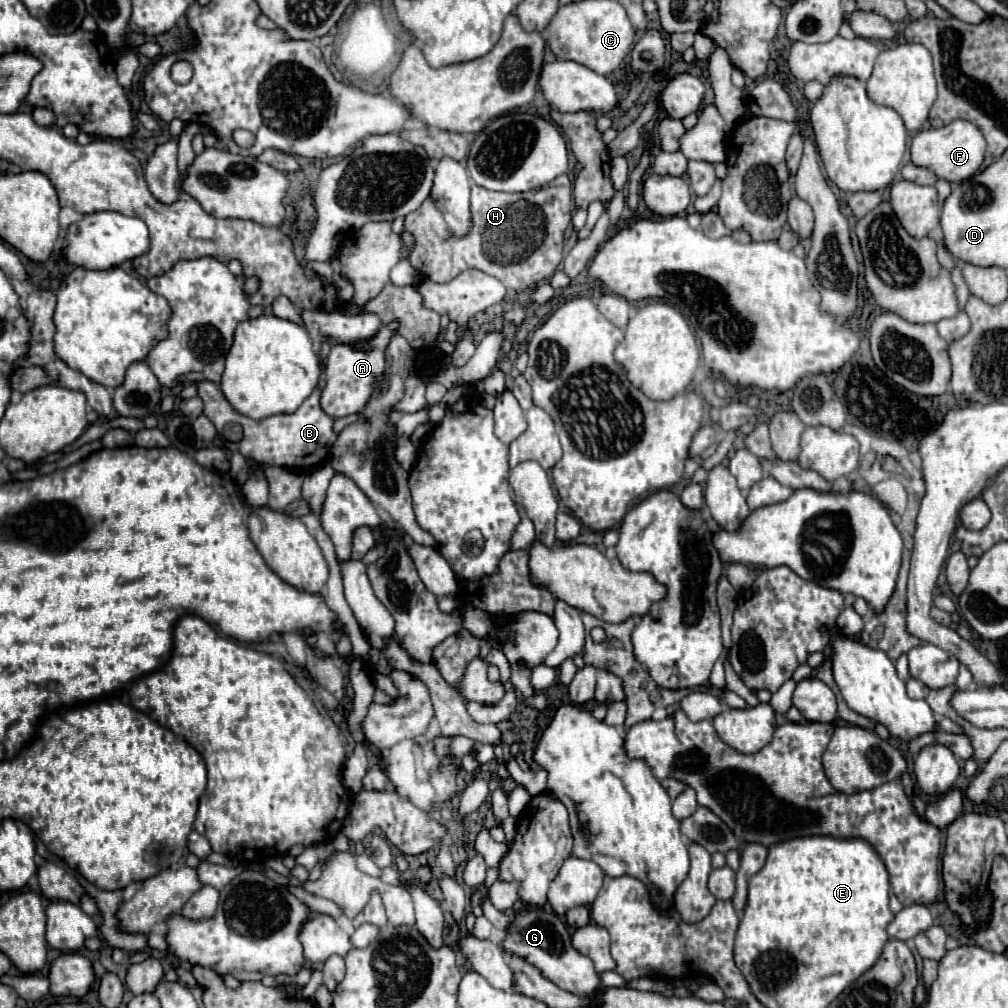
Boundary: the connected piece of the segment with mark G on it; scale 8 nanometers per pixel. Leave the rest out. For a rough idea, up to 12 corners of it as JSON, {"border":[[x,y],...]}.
{"border":[[543,908],[517,912],[501,946],[577,996],[603,992],[593,960]]}

